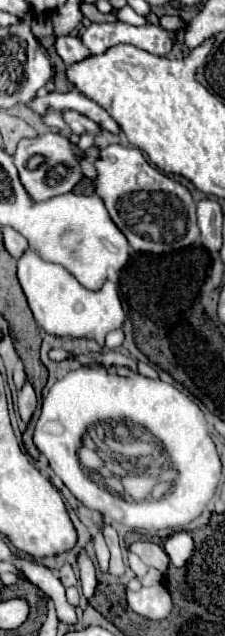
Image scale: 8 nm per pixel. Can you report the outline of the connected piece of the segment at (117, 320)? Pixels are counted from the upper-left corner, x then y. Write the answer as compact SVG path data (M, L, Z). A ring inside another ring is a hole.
M32 249L18 259L18 279L36 323L50 335L90 339L98 345L104 345L106 335L114 329L120 329L126 319L118 289L112 281L106 281L100 291L88 291L62 265L42 261Z

